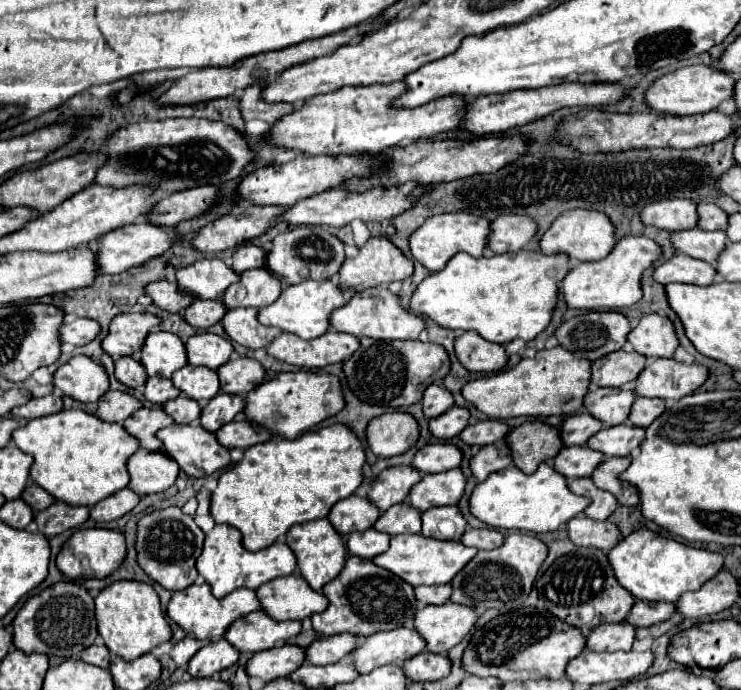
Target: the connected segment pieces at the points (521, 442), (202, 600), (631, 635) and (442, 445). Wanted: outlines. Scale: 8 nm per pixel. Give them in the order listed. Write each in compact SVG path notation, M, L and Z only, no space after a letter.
M540 420L524 422L522 426L514 428L506 436L506 442L512 450L514 464L526 474L536 472L540 462L552 460L564 448L560 430Z
M206 582L204 584L192 584L186 590L174 592L172 600L168 604L168 616L176 624L180 624L188 634L192 634L194 638L200 638L200 640L222 638L232 622L236 622L236 620L240 620L240 618L244 618L244 616L248 616L250 612L256 612L256 610L262 610L262 606L260 606L260 600L256 598L254 590L240 588L240 590L228 594L224 598L216 598L210 592L210 586Z
M628 622L600 624L586 636L586 640L588 640L588 648L596 652L630 650L636 640L636 628L628 626Z
M436 442L436 444L426 444L424 448L420 448L416 452L412 464L422 474L434 474L434 472L458 468L462 458L464 458L464 454L458 446L448 444L448 442Z

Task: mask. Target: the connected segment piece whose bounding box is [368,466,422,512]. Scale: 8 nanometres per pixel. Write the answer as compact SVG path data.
M412 466L386 468L384 472L380 472L368 498L384 512L394 504L404 502L408 498L408 490L412 490L412 486L420 482L420 478L422 474L418 470L412 470Z

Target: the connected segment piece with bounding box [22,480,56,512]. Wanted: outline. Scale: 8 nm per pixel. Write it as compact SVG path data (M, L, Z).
M28 482L26 490L22 492L22 498L32 506L34 512L40 512L40 510L46 510L48 506L52 506L52 502L56 498L52 498L52 494L48 494L44 488L38 488L36 482Z

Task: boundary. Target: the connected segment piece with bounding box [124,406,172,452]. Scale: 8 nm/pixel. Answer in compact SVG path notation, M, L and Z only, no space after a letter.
M158 406L158 408L150 408L150 410L140 408L136 414L132 414L124 422L124 428L128 430L128 434L132 434L140 440L140 446L156 452L162 448L162 442L156 438L156 432L170 424L172 424L172 418Z

